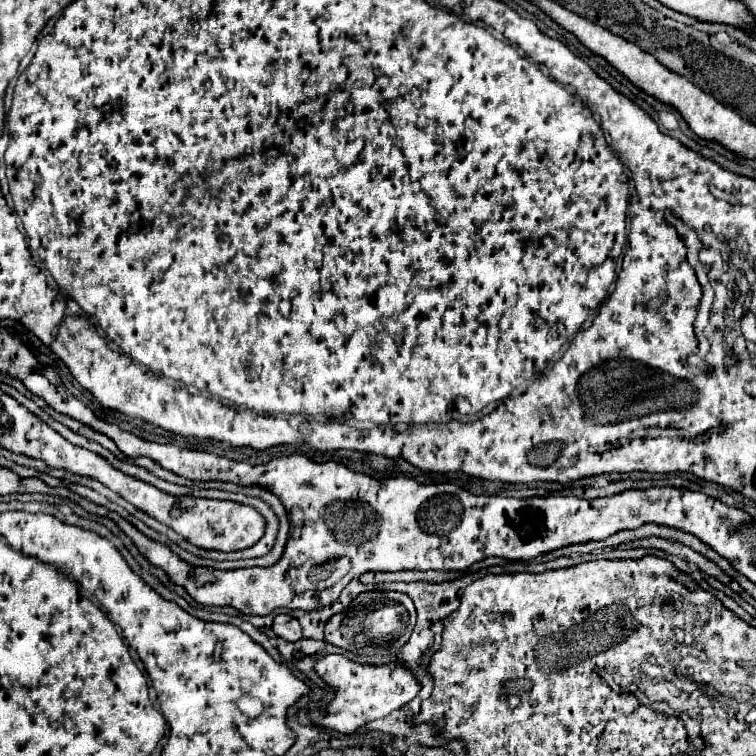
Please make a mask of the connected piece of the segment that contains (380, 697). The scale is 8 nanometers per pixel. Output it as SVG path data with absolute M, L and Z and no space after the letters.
M325 655L315 663L315 671L327 685L335 687L335 699L325 709L315 711L313 717L319 719L321 725L341 733L355 733L359 727L387 717L391 711L409 703L421 689L413 671L403 663L387 663L377 667L355 663L345 655Z

